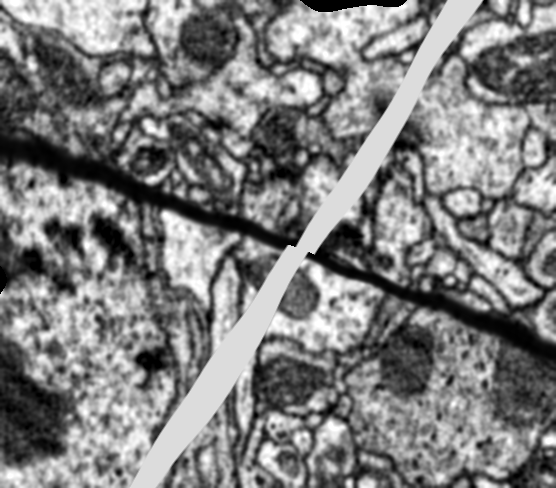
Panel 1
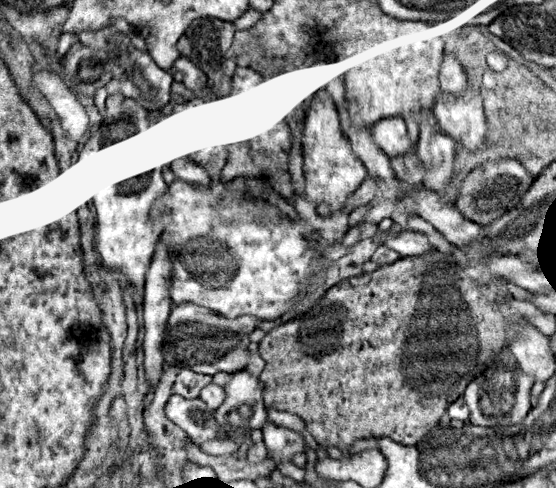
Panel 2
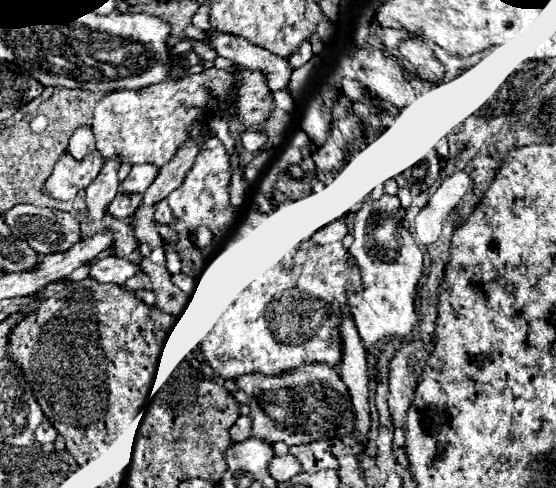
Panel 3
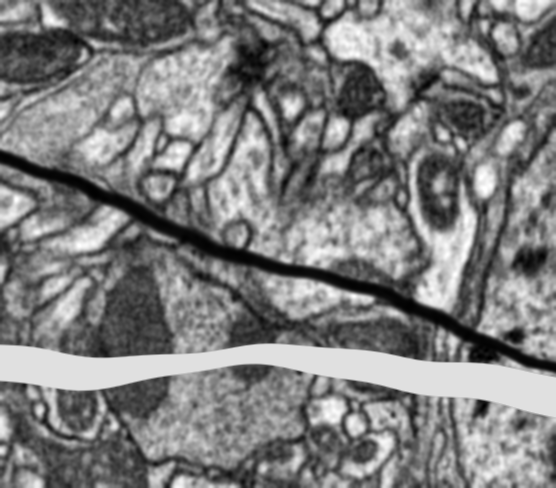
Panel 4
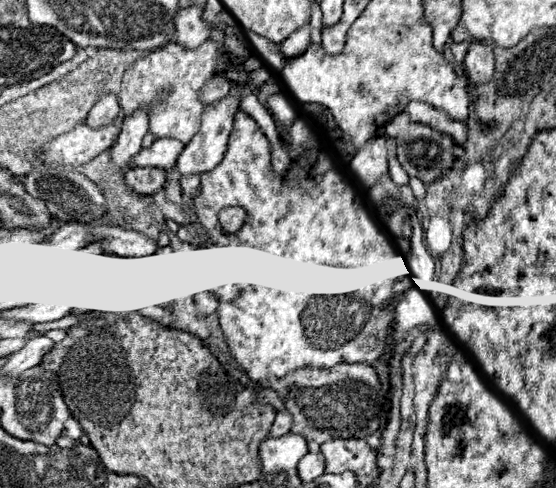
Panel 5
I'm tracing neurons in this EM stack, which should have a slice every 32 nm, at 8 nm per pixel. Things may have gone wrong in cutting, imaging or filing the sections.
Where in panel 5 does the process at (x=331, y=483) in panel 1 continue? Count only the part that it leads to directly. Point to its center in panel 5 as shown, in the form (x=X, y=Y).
(x=280, y=454)

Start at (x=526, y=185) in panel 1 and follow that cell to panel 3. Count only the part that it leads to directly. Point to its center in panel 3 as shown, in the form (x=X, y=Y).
(x=69, y=177)

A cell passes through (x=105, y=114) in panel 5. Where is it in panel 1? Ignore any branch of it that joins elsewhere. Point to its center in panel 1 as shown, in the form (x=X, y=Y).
(x=535, y=152)

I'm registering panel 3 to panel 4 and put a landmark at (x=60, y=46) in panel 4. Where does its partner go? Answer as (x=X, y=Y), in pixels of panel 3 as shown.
(x=9, y=75)

